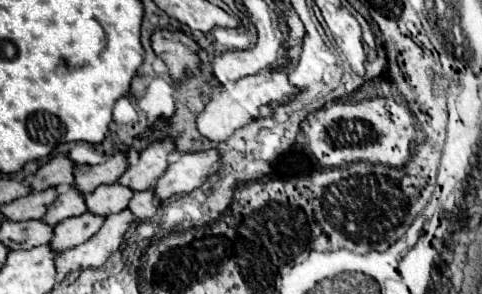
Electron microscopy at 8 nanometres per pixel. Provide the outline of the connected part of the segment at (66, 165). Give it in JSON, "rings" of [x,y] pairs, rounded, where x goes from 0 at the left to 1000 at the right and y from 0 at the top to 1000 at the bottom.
{"rings":[[[139,517],[110,531],[93,565],[85,565],[64,612],[68,646],[93,646],[102,633],[122,633],[122,626],[151,626],[156,592],[151,592],[156,551],[143,537]]]}

